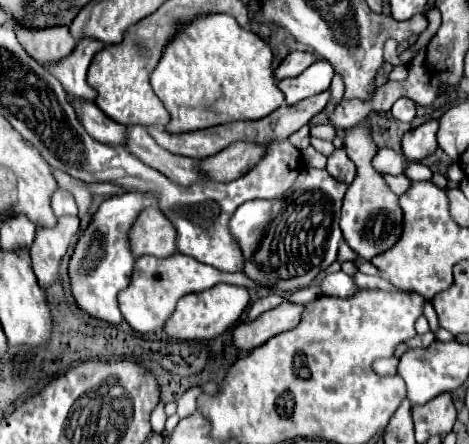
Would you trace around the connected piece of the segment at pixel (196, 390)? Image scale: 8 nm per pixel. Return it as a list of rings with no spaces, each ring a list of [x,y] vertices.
[[[192,387],[192,389],[188,389],[178,401],[176,401],[176,405],[178,405],[178,415],[180,417],[190,417],[192,413],[194,413],[194,409],[196,409],[196,397],[200,395],[202,391],[200,391],[200,387]]]

